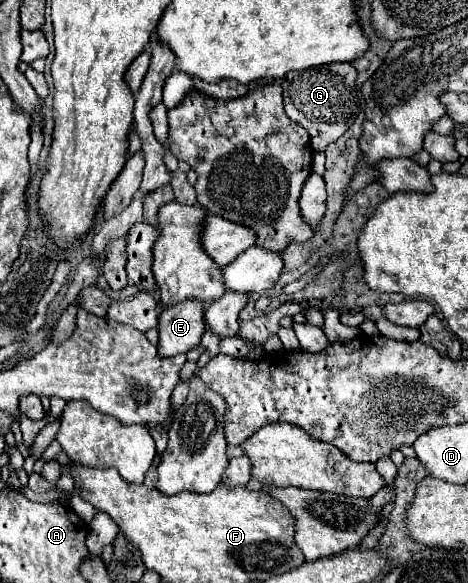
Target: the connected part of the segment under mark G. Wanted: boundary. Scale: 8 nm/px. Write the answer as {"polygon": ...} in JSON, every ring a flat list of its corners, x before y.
{"polygon":[[331,63,323,67,311,67,305,71,291,71,283,77,283,99,285,113,305,127,311,135,315,151,325,151,329,143,337,141,359,113,359,99,355,89,357,71,351,63]]}

